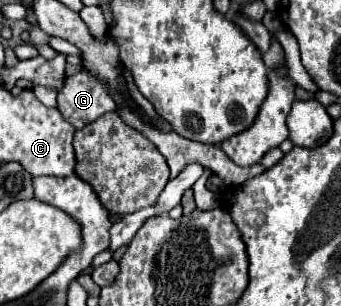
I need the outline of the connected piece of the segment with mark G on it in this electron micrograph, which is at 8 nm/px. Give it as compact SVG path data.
M79 71L65 77L65 85L57 95L57 109L75 129L81 129L101 113L117 109L117 105L101 81Z

